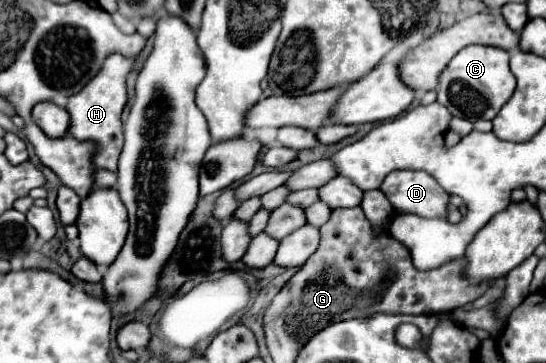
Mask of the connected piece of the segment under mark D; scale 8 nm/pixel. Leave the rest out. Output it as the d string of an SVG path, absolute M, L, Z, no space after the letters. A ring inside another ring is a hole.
M391 172L379 190L387 196L397 214L447 218L449 194L427 172Z

